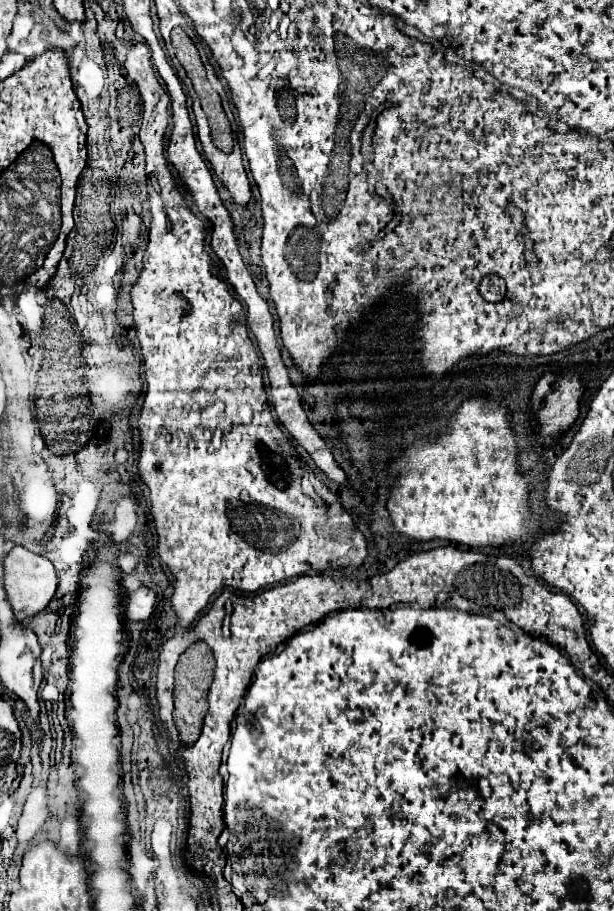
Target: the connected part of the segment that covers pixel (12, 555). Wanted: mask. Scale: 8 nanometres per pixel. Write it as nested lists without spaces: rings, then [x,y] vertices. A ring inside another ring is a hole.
[[[14,546],[4,556],[2,566],[4,566],[4,590],[6,590],[6,598],[8,598],[10,606],[12,606],[12,612],[14,612],[16,620],[22,622],[26,618],[32,618],[34,614],[44,610],[48,606],[48,602],[54,598],[58,578],[56,578],[52,562],[48,558],[44,558],[40,554],[34,554],[30,550],[22,548],[22,546]]]

